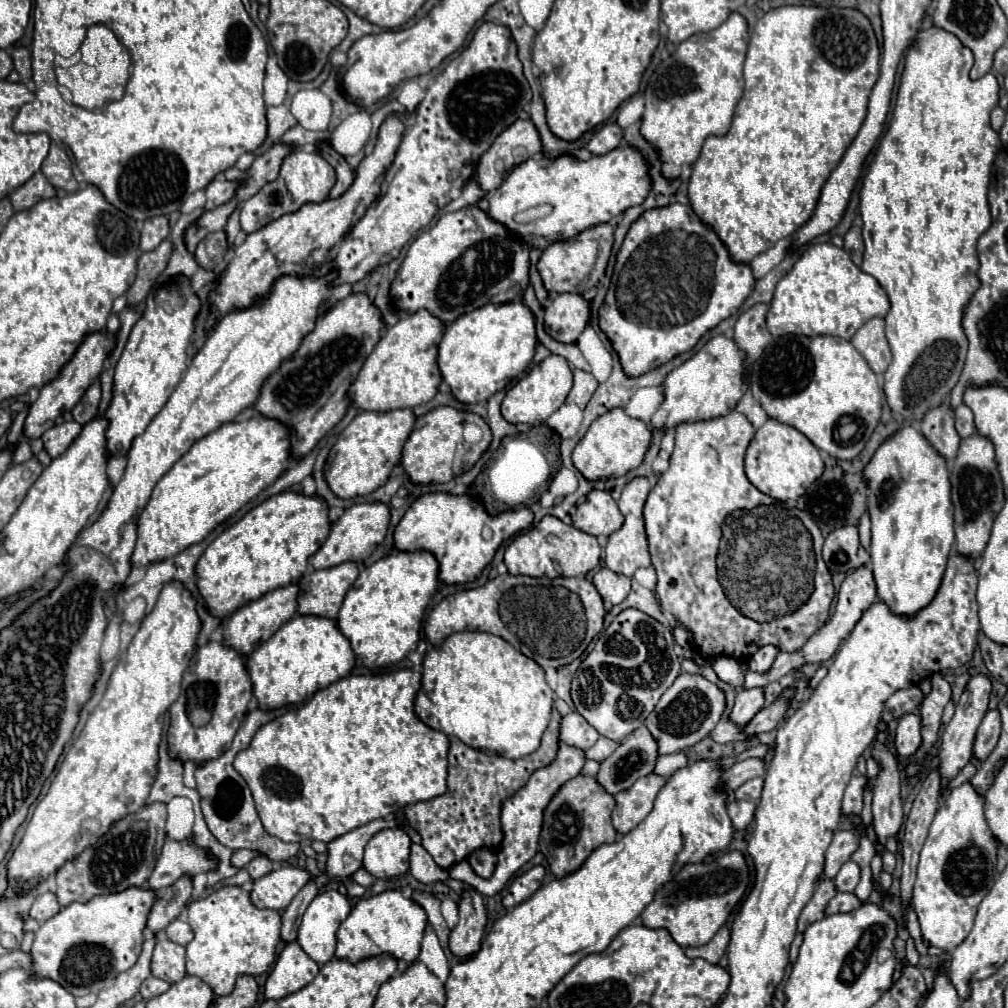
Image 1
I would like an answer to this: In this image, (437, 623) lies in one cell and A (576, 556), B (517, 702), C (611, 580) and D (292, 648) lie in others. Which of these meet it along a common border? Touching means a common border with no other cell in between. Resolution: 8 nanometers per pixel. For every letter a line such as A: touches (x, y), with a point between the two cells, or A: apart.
A: touches (545, 576)
B: touches (495, 636)
C: touches (599, 593)
D: apart

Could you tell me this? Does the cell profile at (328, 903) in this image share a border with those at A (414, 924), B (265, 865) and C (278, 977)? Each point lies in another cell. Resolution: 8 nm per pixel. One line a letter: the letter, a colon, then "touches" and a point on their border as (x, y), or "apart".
A: touches (338, 928)
B: apart
C: touches (306, 954)

